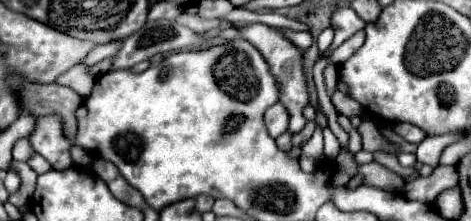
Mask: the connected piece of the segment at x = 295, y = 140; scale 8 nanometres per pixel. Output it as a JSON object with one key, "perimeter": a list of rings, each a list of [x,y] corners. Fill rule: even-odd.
{"perimeter":[[[308,123],[300,133],[296,133],[296,135],[292,135],[292,145],[294,147],[300,147],[300,145],[304,145],[310,137],[312,137],[312,131],[314,131],[314,123]]]}

